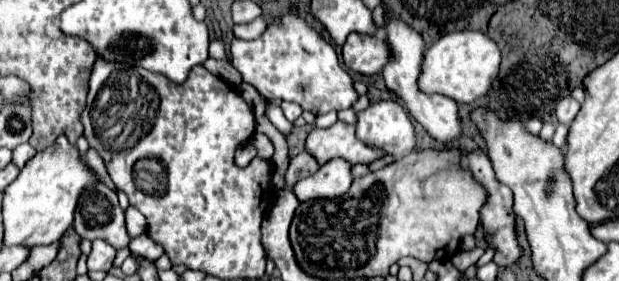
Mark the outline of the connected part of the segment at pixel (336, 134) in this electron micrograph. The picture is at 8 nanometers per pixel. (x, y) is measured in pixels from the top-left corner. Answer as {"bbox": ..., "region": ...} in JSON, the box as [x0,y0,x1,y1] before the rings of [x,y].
{"bbox":[304,121,384,165],"region":[[[336,121],[328,129],[318,129],[314,127],[304,143],[304,149],[320,163],[324,165],[326,161],[340,157],[346,159],[348,163],[370,163],[384,153],[378,149],[368,149],[356,135],[354,135],[354,125],[348,125],[344,121]]]}

